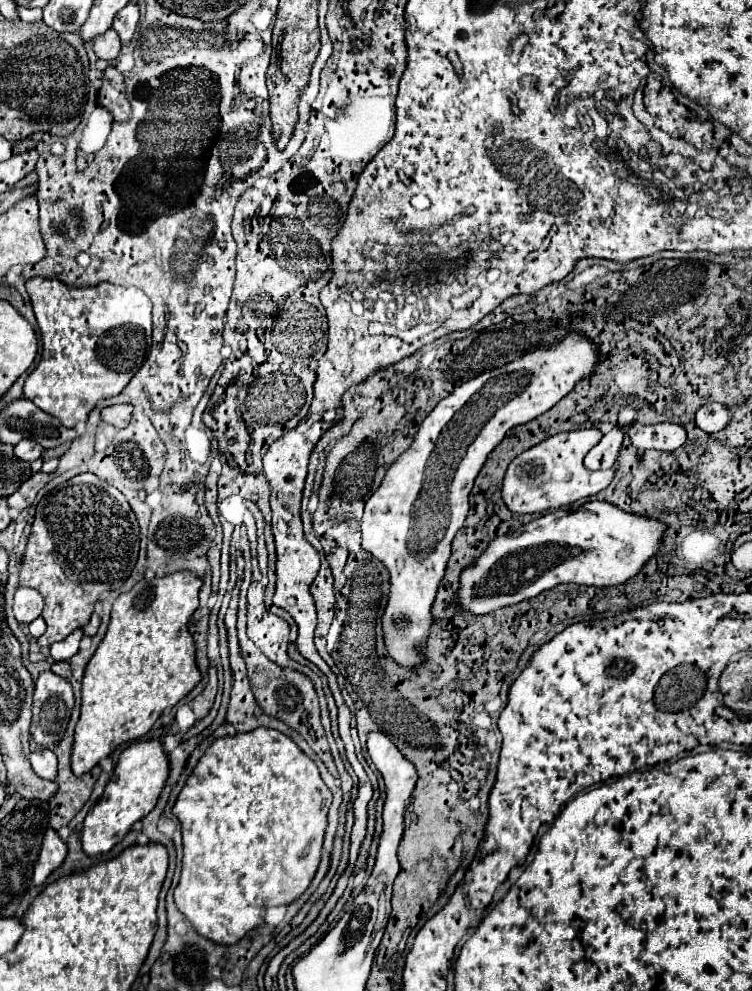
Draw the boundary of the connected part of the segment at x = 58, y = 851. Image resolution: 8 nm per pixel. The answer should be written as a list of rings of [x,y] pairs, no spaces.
[[[47,829],[39,859],[35,863],[35,873],[33,873],[33,883],[43,885],[45,879],[63,863],[67,855],[67,845],[59,839],[59,835],[53,829]]]

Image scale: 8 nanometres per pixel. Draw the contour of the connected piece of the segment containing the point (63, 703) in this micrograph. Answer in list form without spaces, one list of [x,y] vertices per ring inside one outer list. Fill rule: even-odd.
[[[41,671],[37,681],[37,689],[33,693],[33,721],[31,721],[31,735],[43,747],[53,747],[57,741],[63,739],[65,727],[69,721],[69,713],[73,709],[73,689],[67,679],[57,677],[53,671]]]

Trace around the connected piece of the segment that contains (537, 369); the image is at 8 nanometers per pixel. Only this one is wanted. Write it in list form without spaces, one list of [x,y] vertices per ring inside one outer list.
[[[567,331],[555,343],[465,381],[437,403],[417,429],[411,447],[387,469],[379,489],[365,503],[361,547],[389,571],[389,601],[381,625],[387,653],[397,665],[415,669],[425,663],[423,647],[433,625],[431,605],[451,557],[451,541],[469,513],[469,493],[485,457],[511,427],[543,415],[571,393],[603,357],[591,337]]]

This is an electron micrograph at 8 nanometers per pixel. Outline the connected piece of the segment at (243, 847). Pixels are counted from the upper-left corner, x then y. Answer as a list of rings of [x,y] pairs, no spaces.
[[[257,727],[249,733],[237,733],[233,737],[225,735],[225,737],[215,739],[207,747],[207,751],[201,755],[193,773],[187,777],[187,781],[185,781],[185,785],[183,785],[181,793],[177,795],[177,801],[171,809],[173,815],[181,823],[181,835],[183,835],[183,867],[181,867],[179,885],[175,887],[177,909],[187,917],[187,921],[193,925],[193,929],[197,933],[201,933],[203,937],[209,937],[211,941],[223,943],[223,945],[237,943],[247,931],[251,931],[251,929],[255,929],[257,925],[263,923],[263,915],[265,915],[269,905],[271,907],[289,905],[293,899],[297,899],[309,887],[309,883],[311,883],[311,879],[317,871],[319,859],[321,859],[321,845],[323,845],[323,835],[325,835],[325,827],[327,827],[329,805],[331,805],[331,791],[323,783],[317,765],[287,735],[283,735],[275,729]]]

